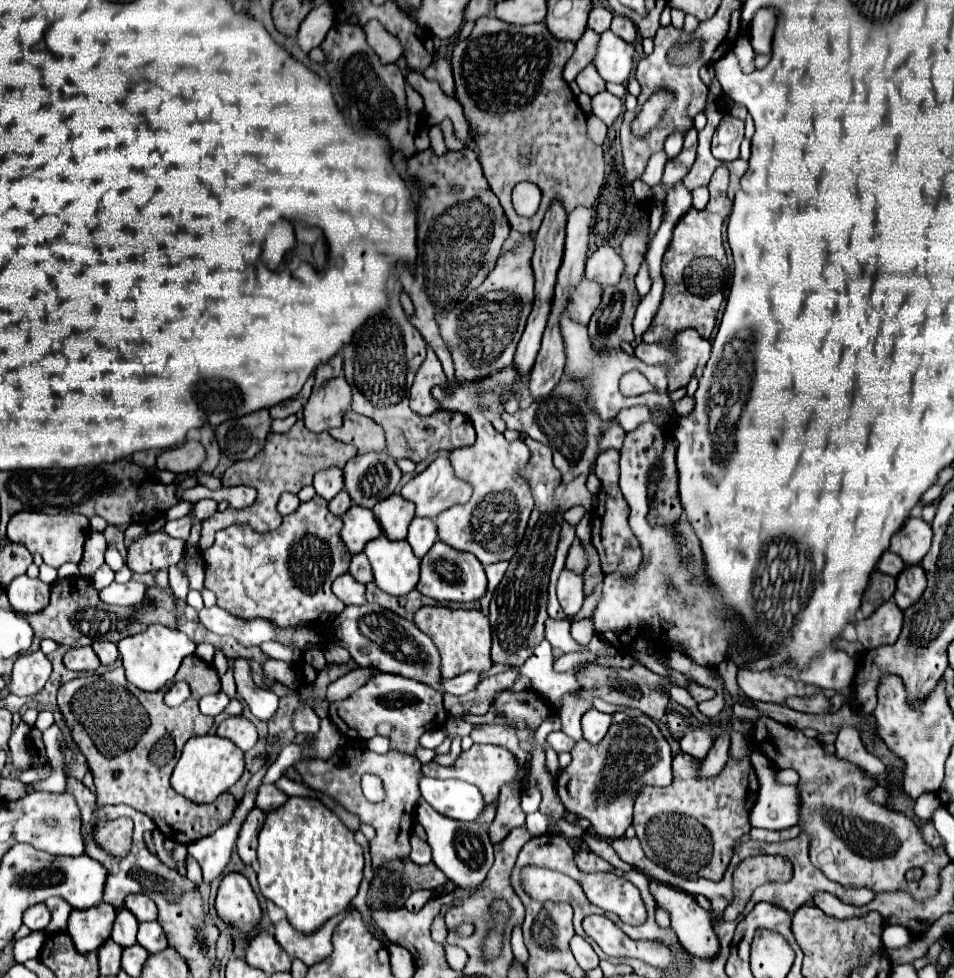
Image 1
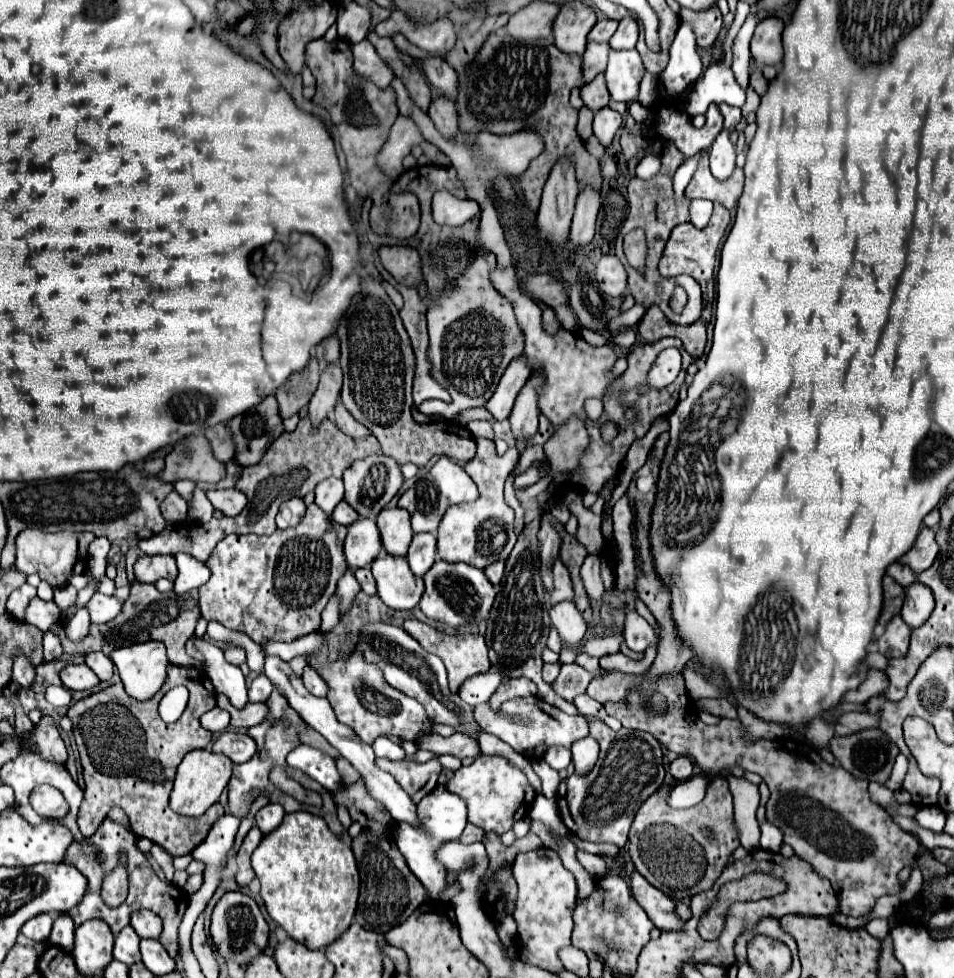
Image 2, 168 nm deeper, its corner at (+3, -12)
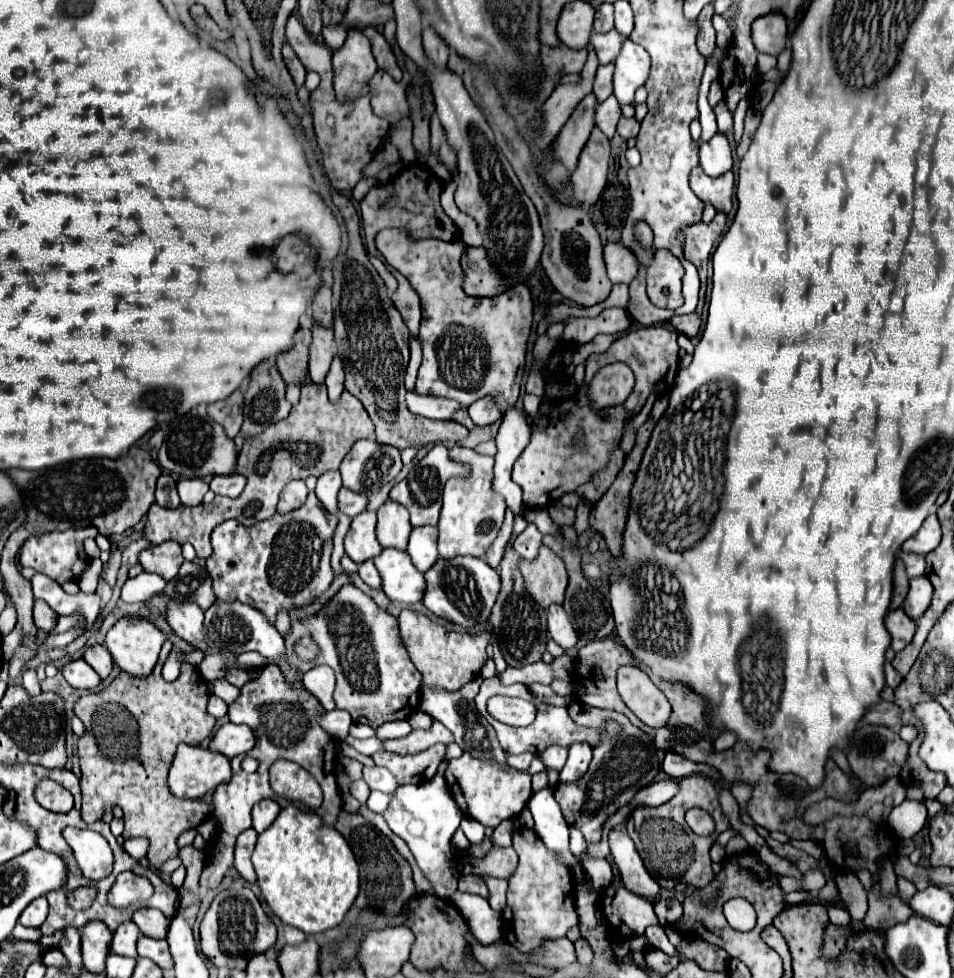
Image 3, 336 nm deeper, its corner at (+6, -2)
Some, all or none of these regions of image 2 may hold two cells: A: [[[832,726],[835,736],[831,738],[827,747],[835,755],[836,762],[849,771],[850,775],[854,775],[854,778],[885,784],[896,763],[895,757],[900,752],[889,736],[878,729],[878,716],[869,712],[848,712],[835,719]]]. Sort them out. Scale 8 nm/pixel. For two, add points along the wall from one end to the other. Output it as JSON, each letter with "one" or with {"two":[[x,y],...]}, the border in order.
{"A":{"two":[[877,728],[864,728],[850,734],[835,736]]}}

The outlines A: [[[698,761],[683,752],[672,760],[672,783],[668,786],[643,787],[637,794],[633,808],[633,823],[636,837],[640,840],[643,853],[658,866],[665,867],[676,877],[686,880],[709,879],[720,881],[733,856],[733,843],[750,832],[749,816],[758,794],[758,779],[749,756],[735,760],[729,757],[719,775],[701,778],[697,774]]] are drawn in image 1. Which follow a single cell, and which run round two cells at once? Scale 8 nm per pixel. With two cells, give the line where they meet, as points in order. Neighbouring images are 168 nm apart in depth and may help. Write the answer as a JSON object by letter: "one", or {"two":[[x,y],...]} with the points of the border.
{"A":"one"}

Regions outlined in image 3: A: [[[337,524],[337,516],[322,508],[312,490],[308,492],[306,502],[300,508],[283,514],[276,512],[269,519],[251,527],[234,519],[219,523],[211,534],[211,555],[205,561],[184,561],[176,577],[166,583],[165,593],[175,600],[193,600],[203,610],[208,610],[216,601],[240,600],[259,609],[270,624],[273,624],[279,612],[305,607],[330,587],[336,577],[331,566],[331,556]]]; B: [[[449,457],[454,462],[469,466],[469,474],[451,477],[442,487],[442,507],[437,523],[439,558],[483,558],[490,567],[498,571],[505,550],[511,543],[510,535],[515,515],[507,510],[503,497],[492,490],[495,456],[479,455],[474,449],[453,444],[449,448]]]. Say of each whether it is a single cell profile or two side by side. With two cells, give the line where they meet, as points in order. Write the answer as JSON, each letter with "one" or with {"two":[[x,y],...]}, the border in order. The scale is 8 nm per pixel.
{"A":{"two":[[204,561],[210,581],[216,600]]},"B":{"two":[[506,509],[497,535],[485,550],[483,557]]}}

